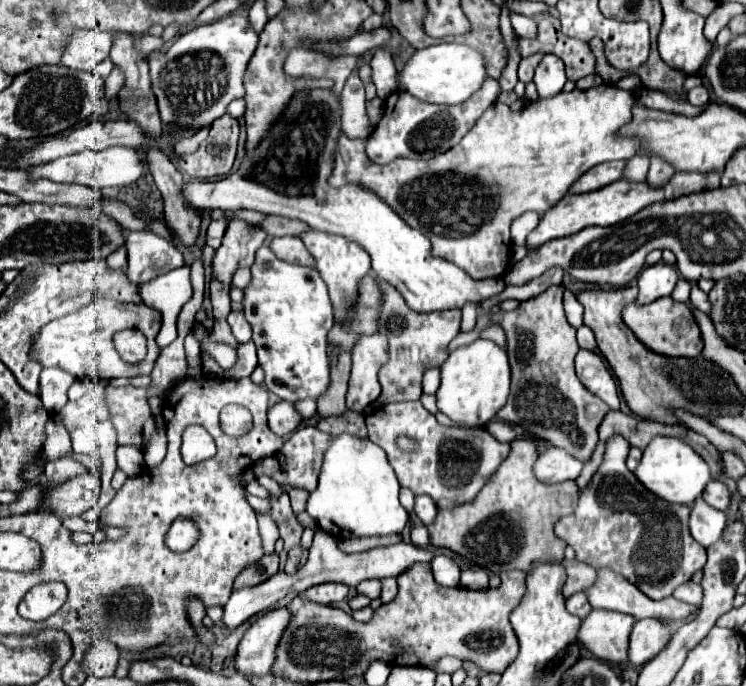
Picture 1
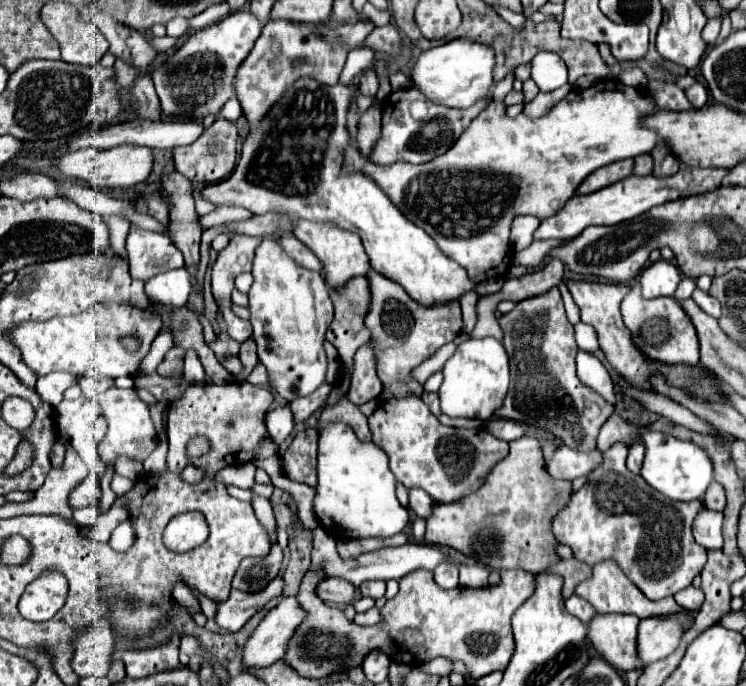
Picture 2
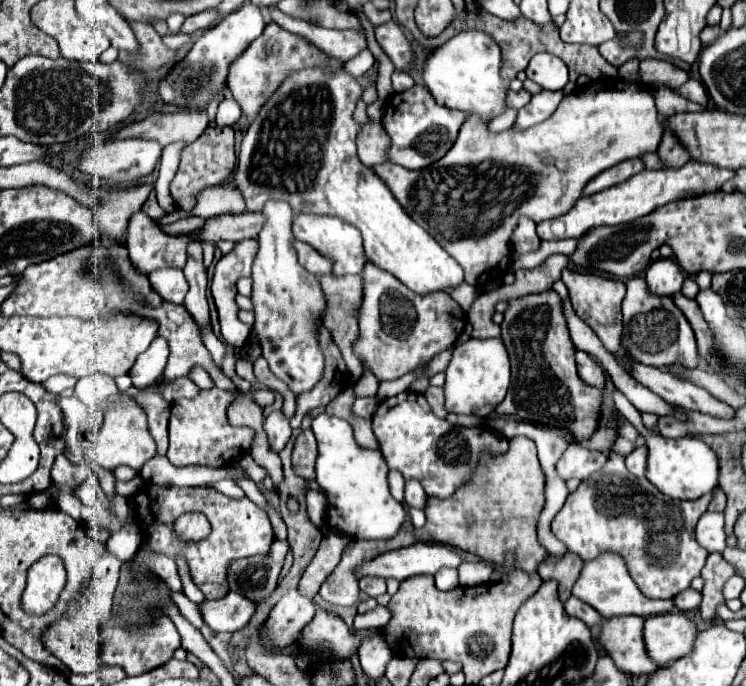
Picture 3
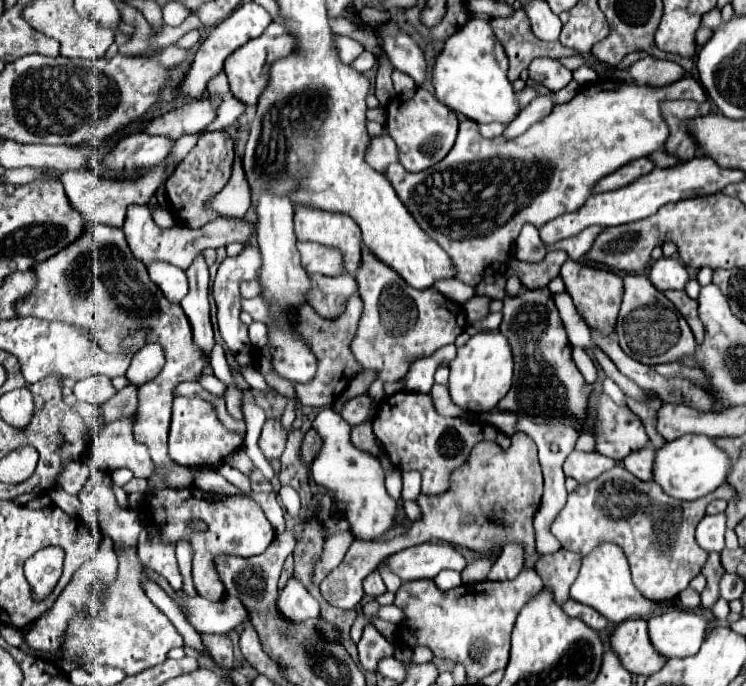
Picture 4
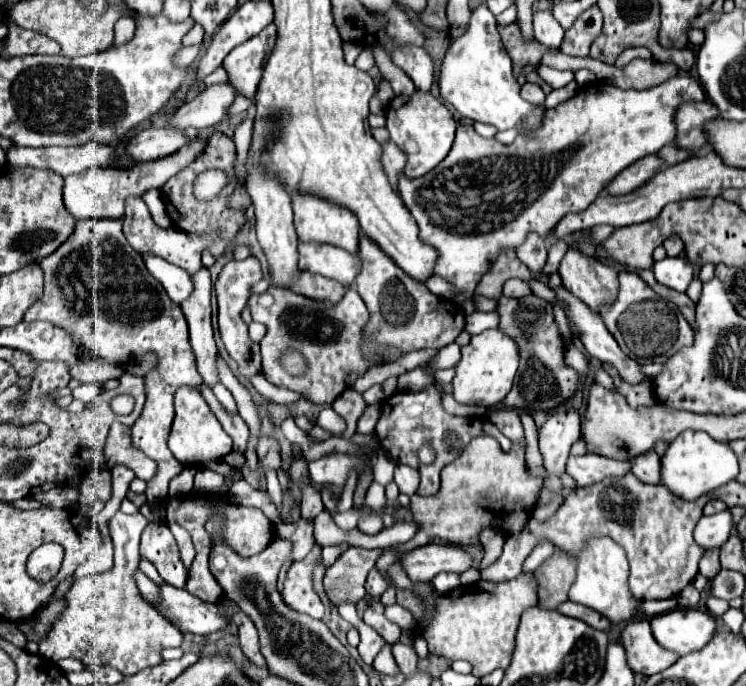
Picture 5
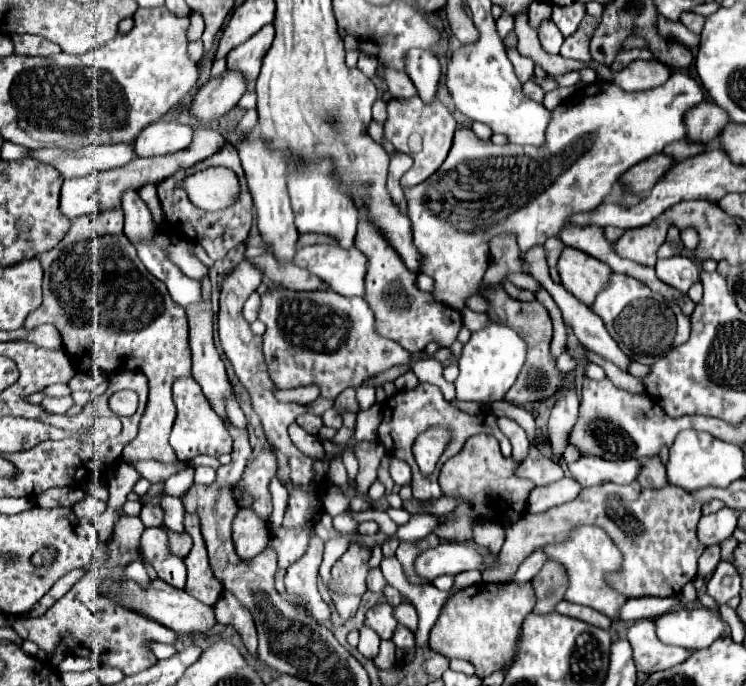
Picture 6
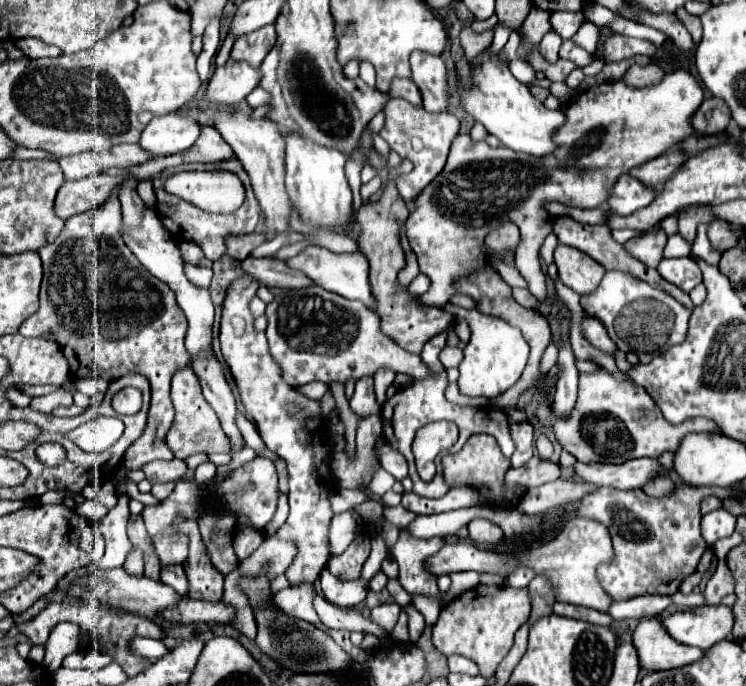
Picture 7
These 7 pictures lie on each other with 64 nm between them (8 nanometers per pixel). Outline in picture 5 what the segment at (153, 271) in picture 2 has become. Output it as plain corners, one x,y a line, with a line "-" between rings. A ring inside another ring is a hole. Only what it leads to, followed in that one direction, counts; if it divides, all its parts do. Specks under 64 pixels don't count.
130,198
126,202
126,214
124,214
124,234
130,242
130,246
138,252
138,254
154,254
160,256
180,268
184,268
188,274
194,274
200,270
202,262
200,262
200,254
208,248
208,244
212,244
212,240
218,236
218,232
210,232
206,236
200,234
186,234
180,232
178,228
160,228
154,224
146,204
142,198

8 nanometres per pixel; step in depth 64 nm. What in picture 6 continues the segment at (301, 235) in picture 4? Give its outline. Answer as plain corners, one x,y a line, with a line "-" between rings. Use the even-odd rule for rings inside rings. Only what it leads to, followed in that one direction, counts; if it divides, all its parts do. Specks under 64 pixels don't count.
296,160
294,164
290,164
290,174
288,174
288,192
290,192
290,200
292,200
292,210
296,216
296,228
300,234
326,234
332,236
340,248
352,248
354,246
354,236
356,236
356,224
358,224
358,208
354,206
354,202
342,194
338,190
338,180
332,178
330,174
330,162
322,160
320,164
302,164
302,168
296,168

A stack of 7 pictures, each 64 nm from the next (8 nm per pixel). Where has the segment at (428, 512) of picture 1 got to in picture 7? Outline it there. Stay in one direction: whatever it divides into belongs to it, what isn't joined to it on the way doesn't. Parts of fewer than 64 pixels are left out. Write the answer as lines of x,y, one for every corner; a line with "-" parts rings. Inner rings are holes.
378,438
378,448
380,448
380,464
386,472
390,472
398,482
408,476
408,464
400,452
396,452
384,438

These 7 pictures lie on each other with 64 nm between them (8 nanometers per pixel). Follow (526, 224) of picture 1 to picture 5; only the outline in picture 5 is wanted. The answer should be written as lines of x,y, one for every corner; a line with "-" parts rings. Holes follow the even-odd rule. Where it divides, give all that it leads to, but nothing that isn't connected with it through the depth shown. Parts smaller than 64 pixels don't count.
536,232
528,234
528,240
516,248
516,256
534,272
540,272
546,264
546,240
542,236
536,236

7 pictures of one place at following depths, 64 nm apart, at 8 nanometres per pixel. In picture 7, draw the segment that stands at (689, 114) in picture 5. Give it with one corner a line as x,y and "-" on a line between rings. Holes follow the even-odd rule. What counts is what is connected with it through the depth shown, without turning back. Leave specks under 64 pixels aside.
708,98
700,104
696,116
692,116
692,126
700,136
716,136
716,132
724,132
730,122
730,108
716,98

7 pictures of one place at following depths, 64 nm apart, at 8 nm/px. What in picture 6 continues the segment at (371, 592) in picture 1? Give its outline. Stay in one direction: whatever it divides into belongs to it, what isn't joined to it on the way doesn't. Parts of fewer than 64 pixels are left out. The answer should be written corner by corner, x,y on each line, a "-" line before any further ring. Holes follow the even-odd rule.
372,568
368,574
368,590
370,592
382,592
386,586
386,578
382,576
380,568

